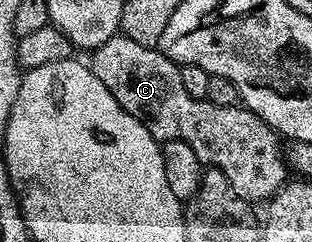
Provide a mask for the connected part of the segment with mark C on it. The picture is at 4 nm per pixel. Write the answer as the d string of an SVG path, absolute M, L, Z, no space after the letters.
M118 35L107 39L103 47L92 50L91 57L93 74L99 79L99 83L103 83L103 87L107 87L107 91L111 91L111 95L115 95L123 111L135 115L135 119L139 119L139 123L143 123L143 127L147 127L147 131L151 131L151 135L157 138L158 142L187 143L187 147L192 147L195 155L199 155L202 166L221 171L231 183L235 194L245 201L268 202L273 194L286 184L287 157L283 152L283 145L281 149L282 138L276 131L267 123L263 123L263 119L259 119L259 115L255 115L250 109L237 105L216 105L208 99L191 99L191 95L187 95L187 90L183 88L181 66L161 52L160 48L143 47L135 43L135 39Z

